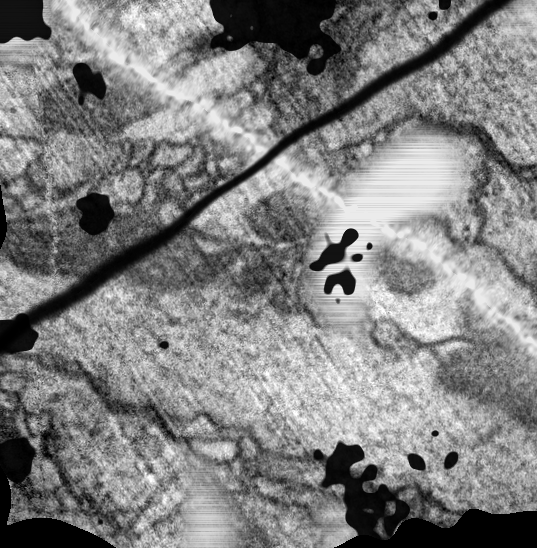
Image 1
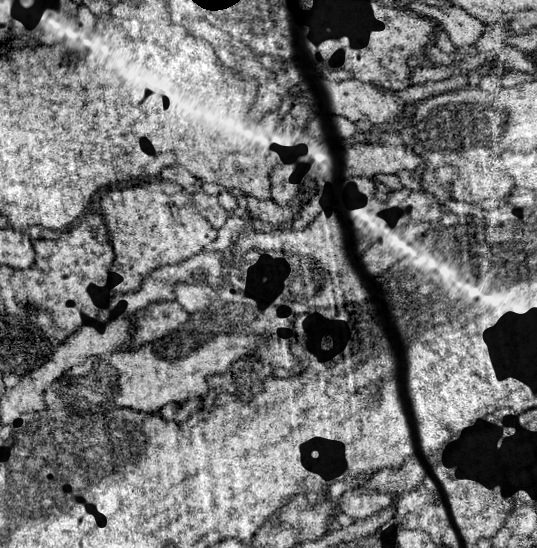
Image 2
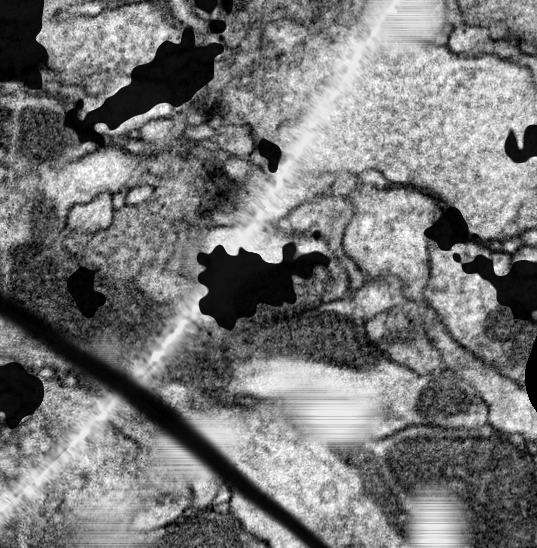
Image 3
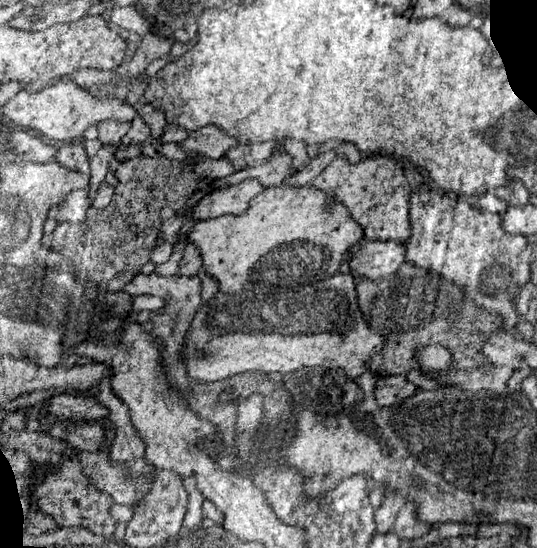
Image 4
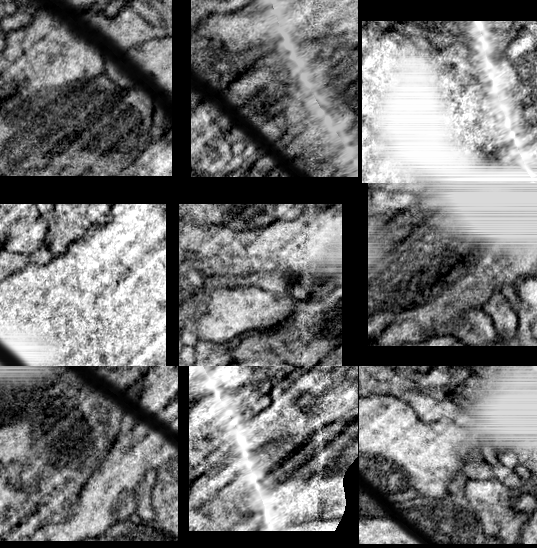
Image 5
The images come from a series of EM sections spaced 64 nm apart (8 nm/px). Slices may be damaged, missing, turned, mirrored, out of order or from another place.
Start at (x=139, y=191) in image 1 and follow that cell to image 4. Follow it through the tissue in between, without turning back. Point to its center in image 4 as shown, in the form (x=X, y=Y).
(x=74, y=210)

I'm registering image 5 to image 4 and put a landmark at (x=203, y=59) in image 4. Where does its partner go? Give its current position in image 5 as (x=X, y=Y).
(x=459, y=104)

